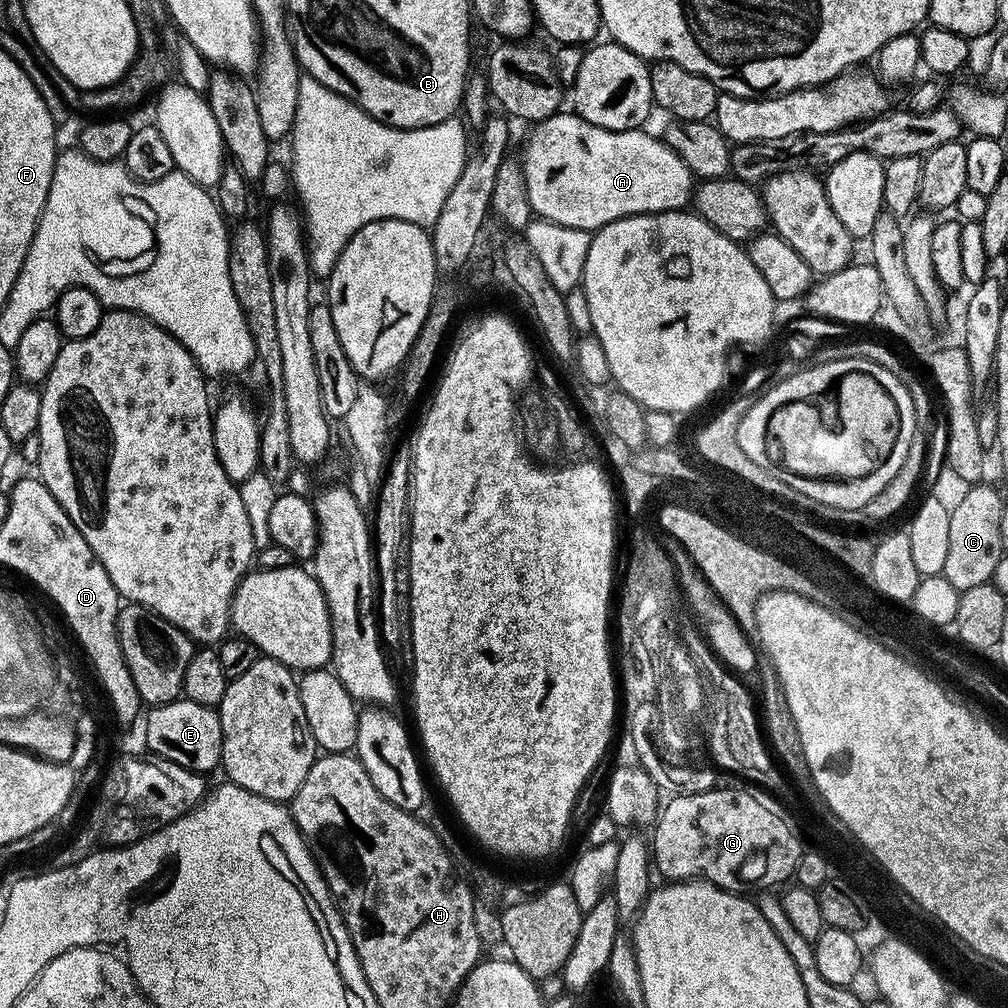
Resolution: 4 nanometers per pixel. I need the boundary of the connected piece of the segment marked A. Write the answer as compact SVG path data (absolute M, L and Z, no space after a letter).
M566 111L537 123L524 144L526 194L539 219L595 230L627 216L689 207L694 177L671 143L655 140L644 130L611 132Z

